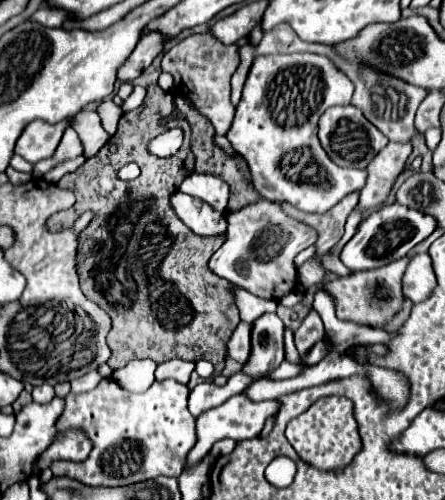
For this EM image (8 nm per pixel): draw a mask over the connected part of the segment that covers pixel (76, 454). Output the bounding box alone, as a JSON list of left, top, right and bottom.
[38,430,92,470]

